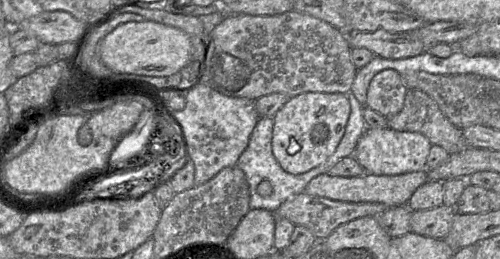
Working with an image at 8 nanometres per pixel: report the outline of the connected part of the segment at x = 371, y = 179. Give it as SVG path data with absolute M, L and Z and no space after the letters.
M427 170L409 172L399 175L375 175L365 173L361 176L342 177L322 173L313 178L305 187L304 192L309 195L325 197L344 202L377 202L388 208L407 205L415 190L429 181Z

